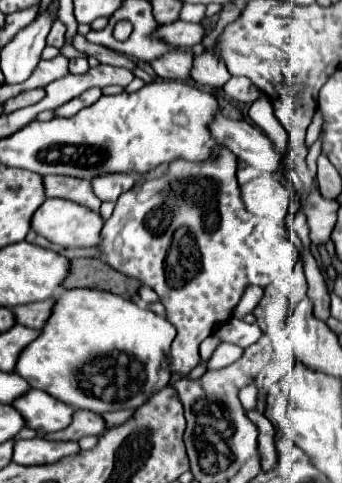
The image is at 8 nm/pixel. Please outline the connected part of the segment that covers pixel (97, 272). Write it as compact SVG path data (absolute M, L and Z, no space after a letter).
M73 259L71 275L63 281L63 289L79 289L79 287L109 291L131 299L139 295L141 281L111 269L101 259Z

